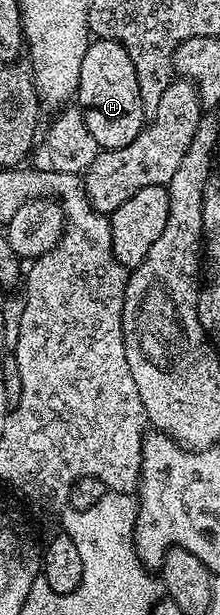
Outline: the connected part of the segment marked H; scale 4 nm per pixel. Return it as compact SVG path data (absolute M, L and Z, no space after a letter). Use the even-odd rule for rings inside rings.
M94 40L87 47L87 55L83 55L83 68L79 70L79 87L76 104L81 108L83 119L87 119L87 128L95 135L95 143L102 149L118 149L127 147L135 135L139 135L147 118L143 111L143 103L139 99L139 79L135 79L135 63L131 63L131 55L117 41Z

